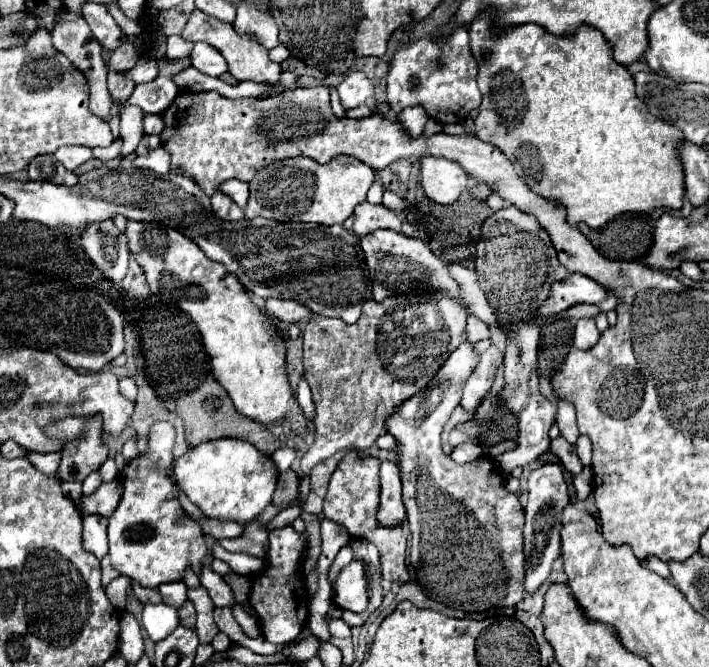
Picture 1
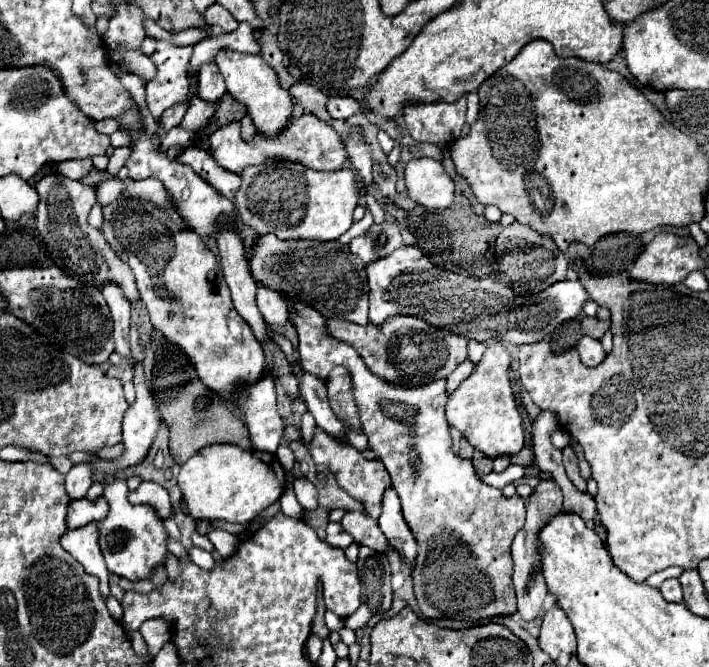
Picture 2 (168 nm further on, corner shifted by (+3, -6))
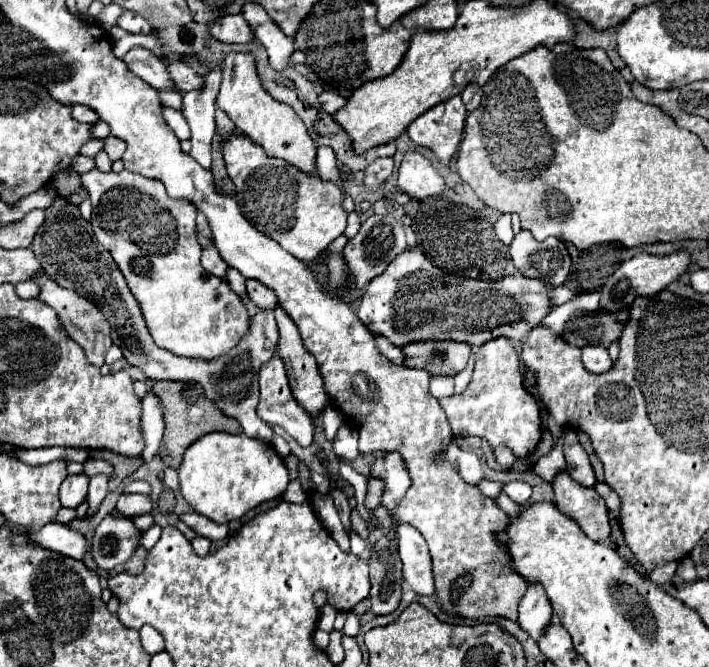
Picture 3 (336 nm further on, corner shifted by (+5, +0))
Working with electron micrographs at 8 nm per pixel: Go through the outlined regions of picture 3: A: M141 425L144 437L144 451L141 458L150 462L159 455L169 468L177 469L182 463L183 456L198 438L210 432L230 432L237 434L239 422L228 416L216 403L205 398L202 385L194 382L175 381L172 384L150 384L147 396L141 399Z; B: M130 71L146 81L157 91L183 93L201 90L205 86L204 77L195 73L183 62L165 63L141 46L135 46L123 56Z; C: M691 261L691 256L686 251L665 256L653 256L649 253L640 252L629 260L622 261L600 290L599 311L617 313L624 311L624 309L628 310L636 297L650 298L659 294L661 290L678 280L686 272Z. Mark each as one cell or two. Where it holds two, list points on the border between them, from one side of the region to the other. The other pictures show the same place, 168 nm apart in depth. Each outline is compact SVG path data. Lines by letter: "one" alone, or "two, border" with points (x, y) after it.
A: two, border (149, 390), (157, 397), (162, 410), (164, 425), (157, 454)
B: two, border (165, 63), (168, 74), (183, 92)
C: one

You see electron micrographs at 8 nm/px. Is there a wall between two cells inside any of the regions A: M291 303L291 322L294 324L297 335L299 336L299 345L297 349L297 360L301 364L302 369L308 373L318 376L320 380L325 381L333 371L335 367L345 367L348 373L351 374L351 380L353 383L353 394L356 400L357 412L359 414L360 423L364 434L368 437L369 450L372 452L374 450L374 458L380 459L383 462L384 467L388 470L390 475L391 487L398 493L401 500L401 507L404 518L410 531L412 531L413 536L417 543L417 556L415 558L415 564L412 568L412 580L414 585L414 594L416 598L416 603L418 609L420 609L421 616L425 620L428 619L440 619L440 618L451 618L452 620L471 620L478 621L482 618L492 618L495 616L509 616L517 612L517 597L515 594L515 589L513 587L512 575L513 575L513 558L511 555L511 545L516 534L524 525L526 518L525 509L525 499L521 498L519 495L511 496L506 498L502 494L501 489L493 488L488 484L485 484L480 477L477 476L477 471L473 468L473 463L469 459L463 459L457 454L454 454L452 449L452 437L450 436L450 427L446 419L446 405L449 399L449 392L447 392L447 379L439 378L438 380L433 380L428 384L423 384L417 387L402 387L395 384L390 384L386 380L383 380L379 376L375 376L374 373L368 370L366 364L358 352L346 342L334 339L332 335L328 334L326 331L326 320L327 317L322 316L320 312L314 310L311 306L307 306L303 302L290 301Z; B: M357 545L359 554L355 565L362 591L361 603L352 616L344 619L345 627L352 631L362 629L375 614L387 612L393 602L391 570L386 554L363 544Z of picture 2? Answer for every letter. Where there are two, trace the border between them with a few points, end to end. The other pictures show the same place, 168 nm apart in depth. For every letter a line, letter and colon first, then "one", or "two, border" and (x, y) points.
A: one
B: one

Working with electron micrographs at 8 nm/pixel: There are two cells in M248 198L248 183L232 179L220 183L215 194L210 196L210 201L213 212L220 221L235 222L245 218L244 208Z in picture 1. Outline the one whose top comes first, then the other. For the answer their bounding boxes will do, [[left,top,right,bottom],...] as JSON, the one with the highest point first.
[[217,179,249,209],[210,190,245,222]]

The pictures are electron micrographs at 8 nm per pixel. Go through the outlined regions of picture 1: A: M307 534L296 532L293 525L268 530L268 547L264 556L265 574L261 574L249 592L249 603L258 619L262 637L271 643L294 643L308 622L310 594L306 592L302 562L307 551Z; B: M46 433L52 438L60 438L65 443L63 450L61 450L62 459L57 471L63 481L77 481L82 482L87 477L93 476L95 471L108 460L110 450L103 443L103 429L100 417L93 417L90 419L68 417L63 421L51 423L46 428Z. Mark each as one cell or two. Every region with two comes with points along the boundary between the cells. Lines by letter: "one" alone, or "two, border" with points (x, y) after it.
A: one
B: one

